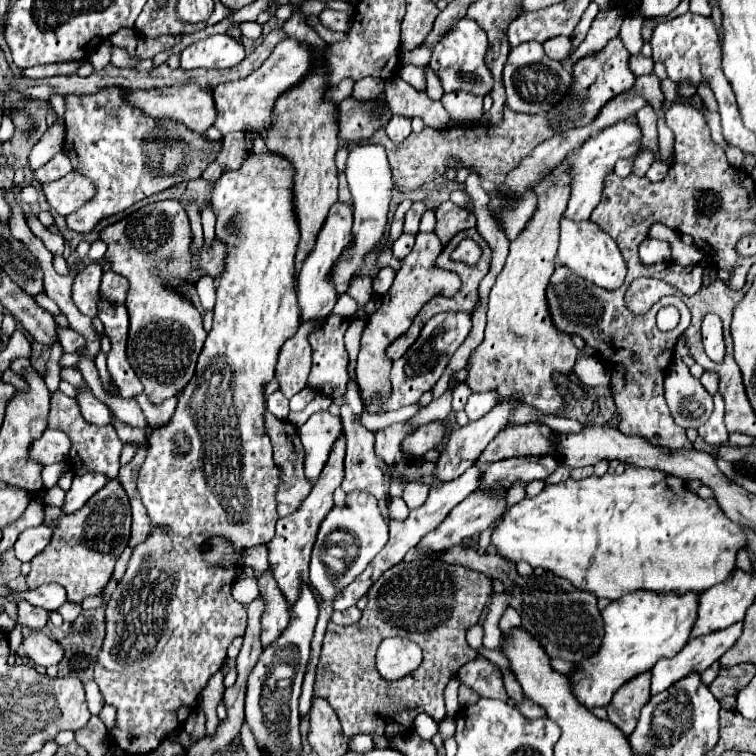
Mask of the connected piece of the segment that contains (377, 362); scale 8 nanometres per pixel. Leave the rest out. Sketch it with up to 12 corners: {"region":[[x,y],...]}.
{"region":[[416,234],[356,362],[364,410],[384,414],[392,362],[384,350],[434,296],[462,282],[436,268],[442,242]]}

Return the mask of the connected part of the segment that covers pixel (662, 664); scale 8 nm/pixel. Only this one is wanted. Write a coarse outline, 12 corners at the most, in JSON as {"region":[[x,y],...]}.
{"region":[[742,622],[688,640],[652,668],[652,694],[704,672],[740,638]]}

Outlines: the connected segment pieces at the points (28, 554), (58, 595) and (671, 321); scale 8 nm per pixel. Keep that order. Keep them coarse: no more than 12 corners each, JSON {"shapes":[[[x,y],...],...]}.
{"shapes":[[[48,526],[24,530],[16,544],[16,556],[30,562],[50,542]],[[42,584],[16,592],[10,600],[28,600],[52,612],[66,602],[64,586]],[[676,307],[661,308],[656,316],[660,330],[673,329],[679,322]]]}

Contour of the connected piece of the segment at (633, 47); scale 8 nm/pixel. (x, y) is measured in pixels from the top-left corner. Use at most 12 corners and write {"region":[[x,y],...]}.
{"region":[[642,15],[628,16],[619,35],[630,54],[641,52]]}

